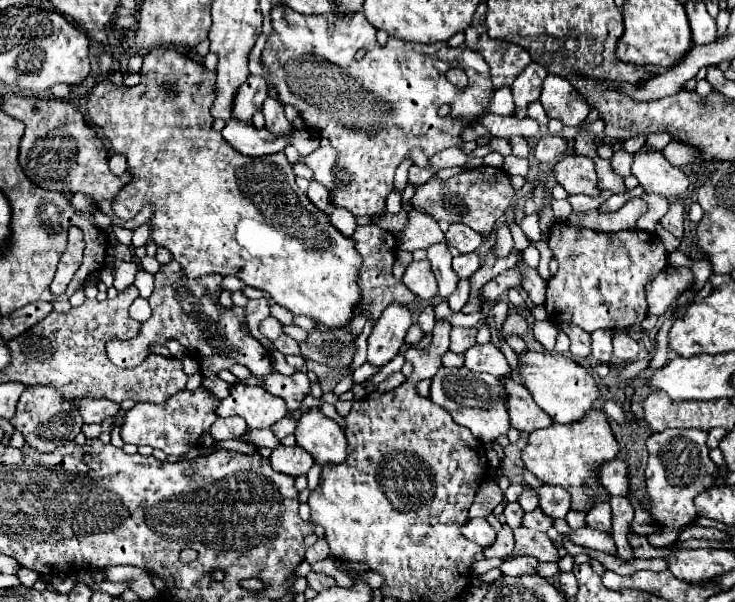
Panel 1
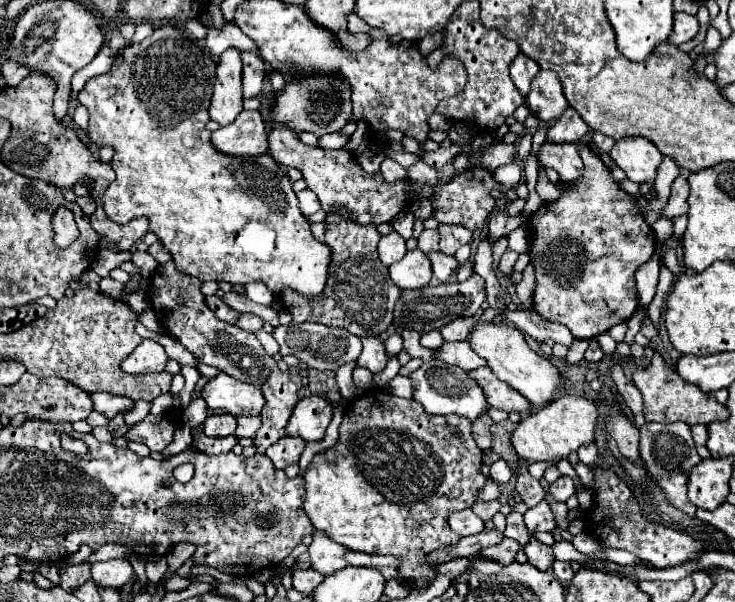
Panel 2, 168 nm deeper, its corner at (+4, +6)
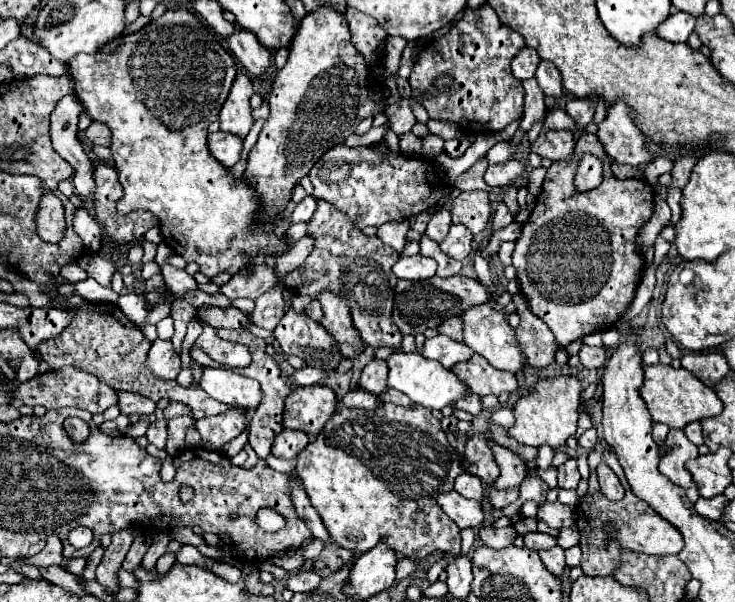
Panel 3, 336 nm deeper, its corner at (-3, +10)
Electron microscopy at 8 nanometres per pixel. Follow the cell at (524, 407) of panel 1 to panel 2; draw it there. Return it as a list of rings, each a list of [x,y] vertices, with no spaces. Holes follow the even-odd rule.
[[[479,367],[479,369],[471,371],[469,377],[473,377],[477,381],[477,385],[483,389],[485,399],[491,407],[499,407],[505,411],[519,411],[519,413],[529,411],[529,401],[519,391],[515,391],[507,383],[499,381],[489,367]]]

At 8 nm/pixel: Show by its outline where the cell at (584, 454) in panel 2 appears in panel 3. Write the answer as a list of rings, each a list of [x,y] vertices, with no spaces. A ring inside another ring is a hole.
[[[590,427],[588,431],[584,431],[584,433],[580,435],[580,439],[578,439],[578,445],[590,451],[590,449],[594,449],[594,445],[596,445],[596,439],[598,439],[598,437],[596,437],[596,429],[594,429],[594,427]]]

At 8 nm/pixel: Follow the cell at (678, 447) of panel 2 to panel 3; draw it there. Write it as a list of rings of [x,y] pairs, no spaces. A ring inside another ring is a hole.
[[[670,429],[668,437],[660,445],[660,473],[664,473],[672,483],[680,485],[686,491],[688,501],[694,505],[698,501],[698,489],[692,481],[692,475],[686,469],[688,459],[696,459],[698,447],[684,437],[682,429]]]

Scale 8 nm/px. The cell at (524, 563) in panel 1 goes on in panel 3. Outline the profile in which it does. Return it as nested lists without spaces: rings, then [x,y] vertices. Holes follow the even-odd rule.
[[[510,525],[510,527],[504,527],[504,529],[496,529],[496,527],[482,527],[478,531],[478,537],[482,539],[484,545],[492,547],[492,549],[504,549],[504,547],[510,547],[514,545],[514,539],[518,537],[516,529]]]

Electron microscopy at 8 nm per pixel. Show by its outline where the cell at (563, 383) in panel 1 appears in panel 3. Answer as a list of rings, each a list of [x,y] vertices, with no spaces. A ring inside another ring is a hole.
[[[476,305],[470,307],[462,313],[464,321],[464,343],[488,363],[500,371],[510,371],[510,373],[520,373],[524,369],[524,353],[520,353],[520,345],[516,345],[516,333],[508,325],[506,317],[502,311],[490,307],[490,305]]]

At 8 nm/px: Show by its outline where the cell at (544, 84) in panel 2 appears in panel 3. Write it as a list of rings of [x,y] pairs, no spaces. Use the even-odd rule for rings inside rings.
[[[540,61],[534,77],[546,97],[552,97],[556,101],[562,99],[562,95],[564,95],[562,77],[560,77],[560,71],[556,69],[556,65],[552,65],[550,61]]]

